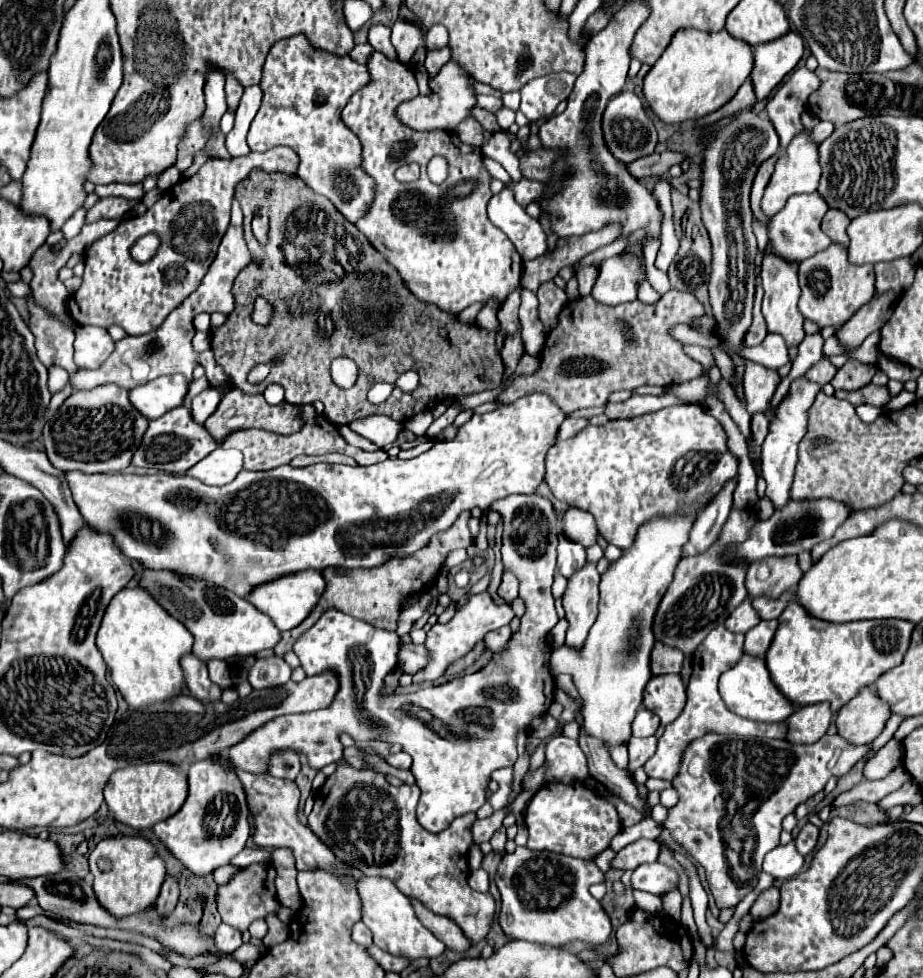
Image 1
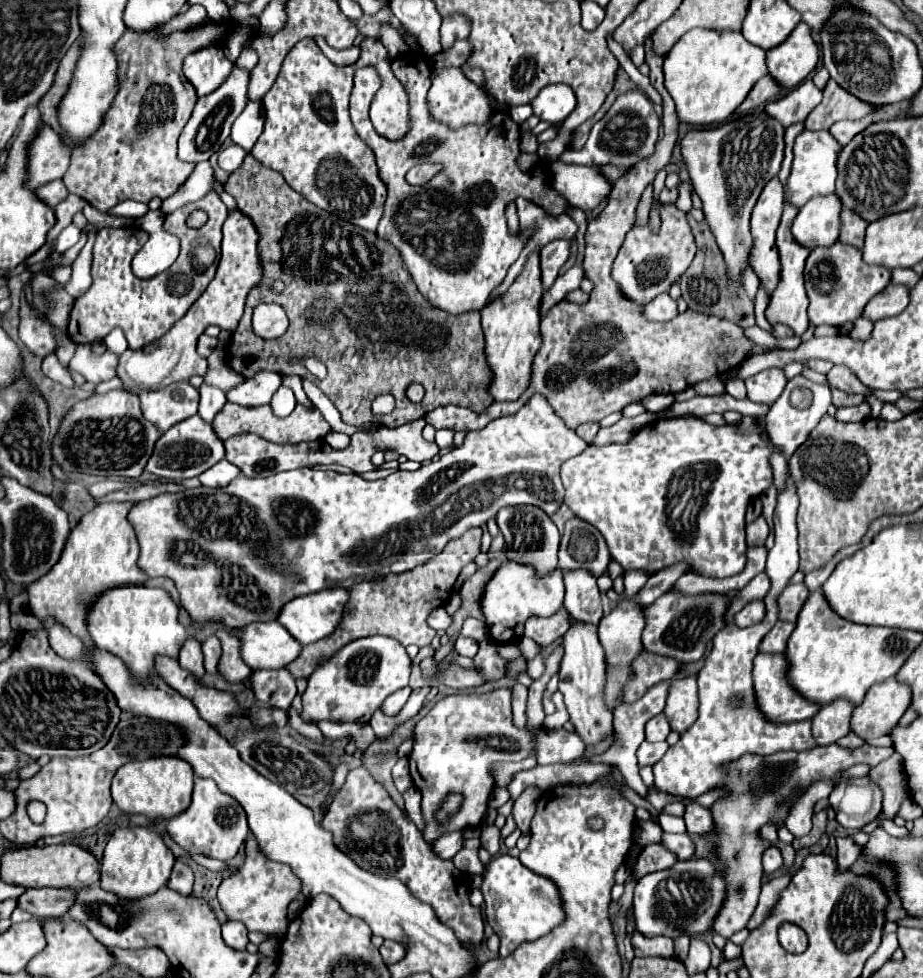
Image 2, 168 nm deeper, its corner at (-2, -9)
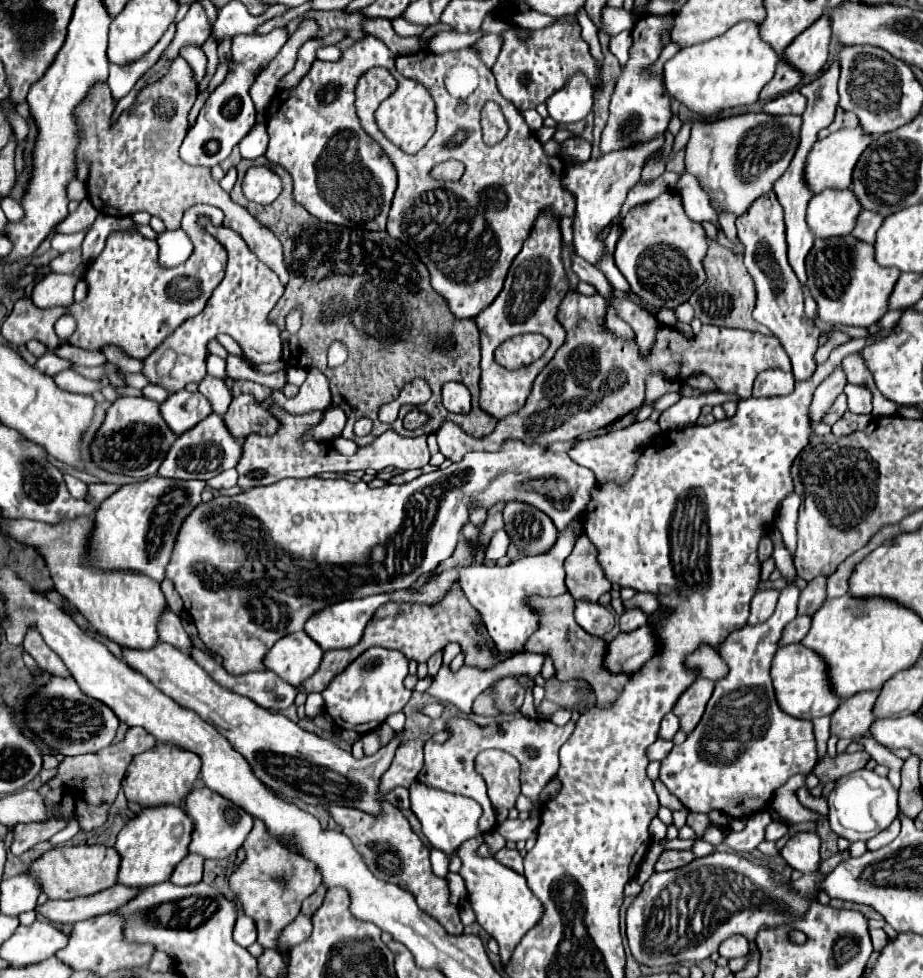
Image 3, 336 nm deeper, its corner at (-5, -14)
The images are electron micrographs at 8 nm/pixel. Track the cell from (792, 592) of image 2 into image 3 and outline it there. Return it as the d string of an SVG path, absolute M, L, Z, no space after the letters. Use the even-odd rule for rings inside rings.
M818 576L800 592L798 614L814 614L826 600L826 576Z

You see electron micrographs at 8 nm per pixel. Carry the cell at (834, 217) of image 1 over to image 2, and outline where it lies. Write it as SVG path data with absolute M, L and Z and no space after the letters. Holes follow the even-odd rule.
M847 209L841 211L839 243L851 245L855 249L861 249L863 247L863 239L865 239L865 229L867 229L867 221L857 217L853 211L847 211Z

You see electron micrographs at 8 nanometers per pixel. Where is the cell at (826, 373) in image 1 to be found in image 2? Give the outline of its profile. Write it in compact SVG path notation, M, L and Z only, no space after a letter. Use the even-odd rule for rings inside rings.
M835 365L827 373L827 383L829 383L829 387L835 387L835 389L841 389L841 391L847 391L847 393L869 395L869 389L863 383L859 383L859 379L843 365Z

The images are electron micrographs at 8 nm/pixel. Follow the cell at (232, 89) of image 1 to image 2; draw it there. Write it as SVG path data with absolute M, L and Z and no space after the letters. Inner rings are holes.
M250 47L244 48L235 63L241 68L252 70L258 63L258 55Z

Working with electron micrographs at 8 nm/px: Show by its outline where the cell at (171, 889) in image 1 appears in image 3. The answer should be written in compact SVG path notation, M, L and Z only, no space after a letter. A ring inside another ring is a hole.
M188 854L172 872L170 880L176 886L188 886L188 884L198 884L202 880L202 866L204 866L204 856L198 854Z

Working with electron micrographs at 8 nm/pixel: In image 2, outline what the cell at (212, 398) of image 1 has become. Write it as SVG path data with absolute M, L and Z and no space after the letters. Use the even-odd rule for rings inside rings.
M201 385L199 387L199 393L201 393L201 401L199 401L199 417L203 417L203 421L211 423L213 417L223 409L223 405L227 403L225 399L225 393L217 387L211 387L211 385Z

